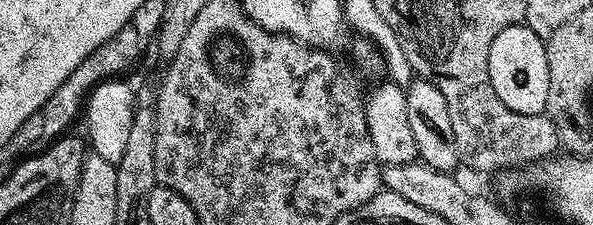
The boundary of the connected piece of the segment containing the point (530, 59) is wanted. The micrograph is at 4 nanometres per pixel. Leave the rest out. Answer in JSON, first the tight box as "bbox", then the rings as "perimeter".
{"bbox":[489,23,549,115],"perimeter":[[[524,23],[506,25],[499,35],[493,37],[489,56],[489,82],[495,87],[495,95],[519,115],[545,113],[547,91],[549,90],[549,72],[547,71],[547,51],[545,41]]]}

